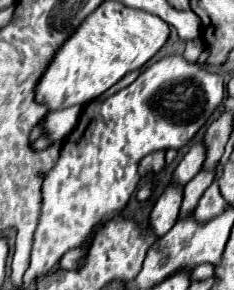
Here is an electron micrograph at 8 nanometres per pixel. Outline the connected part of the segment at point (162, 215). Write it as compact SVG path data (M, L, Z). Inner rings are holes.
M169 184L165 188L165 192L161 194L161 198L157 200L149 224L155 228L157 236L163 236L165 232L169 232L173 228L173 224L177 222L179 216L179 208L181 208L181 200L183 200L183 188L177 184Z

